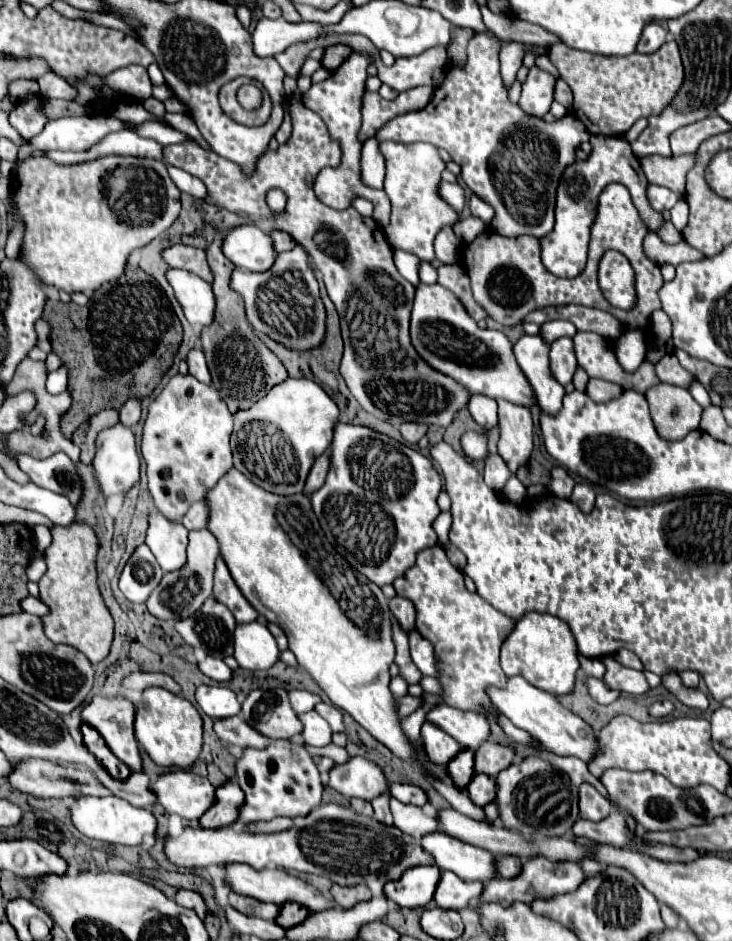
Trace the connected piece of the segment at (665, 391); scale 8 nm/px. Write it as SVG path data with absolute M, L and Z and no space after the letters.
M661 382L648 390L648 403L652 421L666 439L676 441L699 428L703 408L686 389Z

